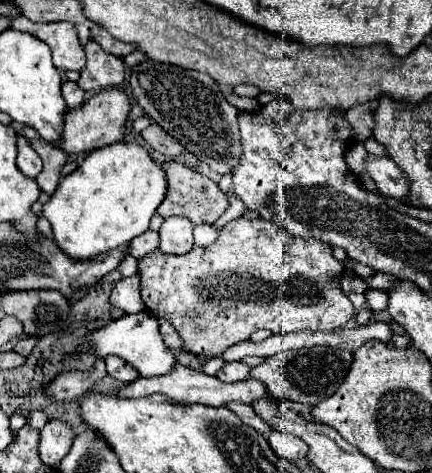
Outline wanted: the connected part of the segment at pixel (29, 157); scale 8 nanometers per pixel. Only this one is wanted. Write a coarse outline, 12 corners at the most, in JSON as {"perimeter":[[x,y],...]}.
{"perimeter":[[17,136],[17,168],[37,178],[41,156],[25,136]]}

